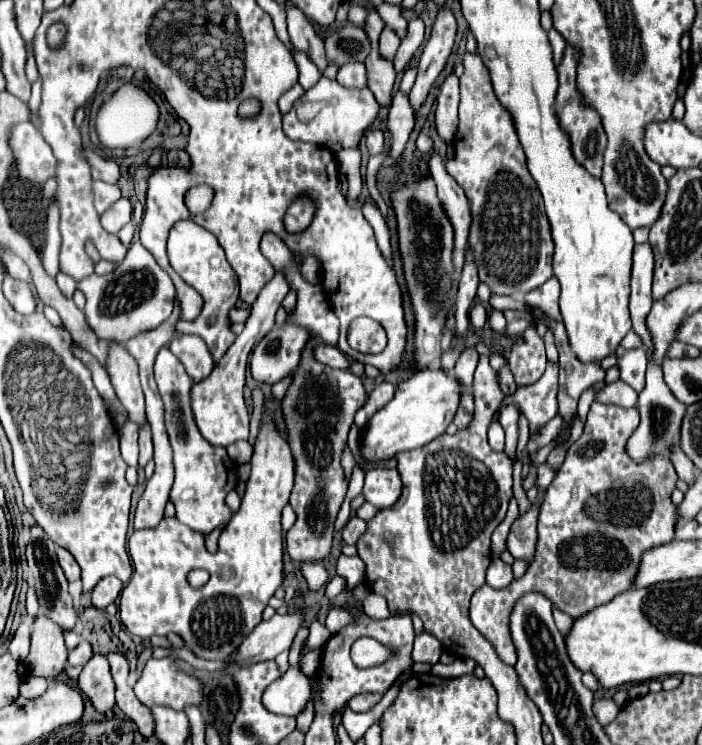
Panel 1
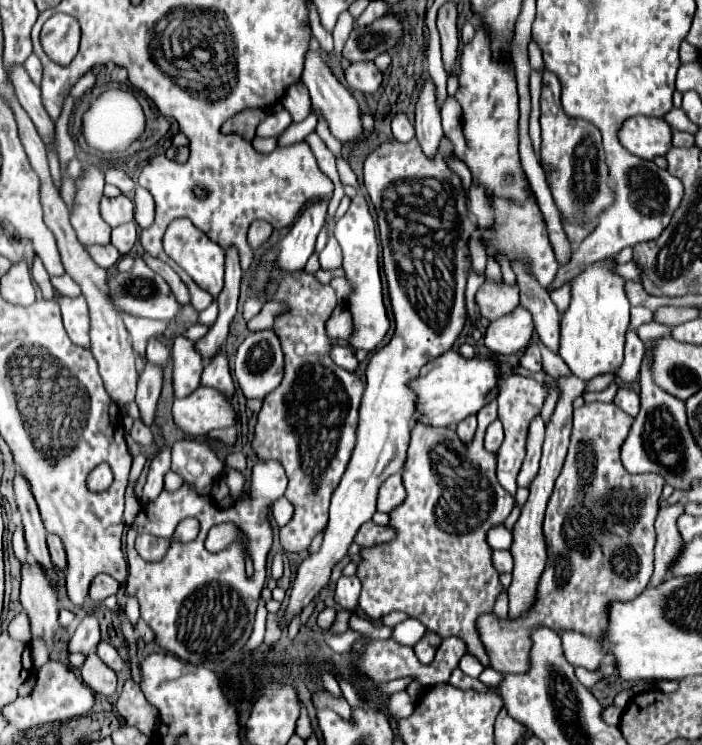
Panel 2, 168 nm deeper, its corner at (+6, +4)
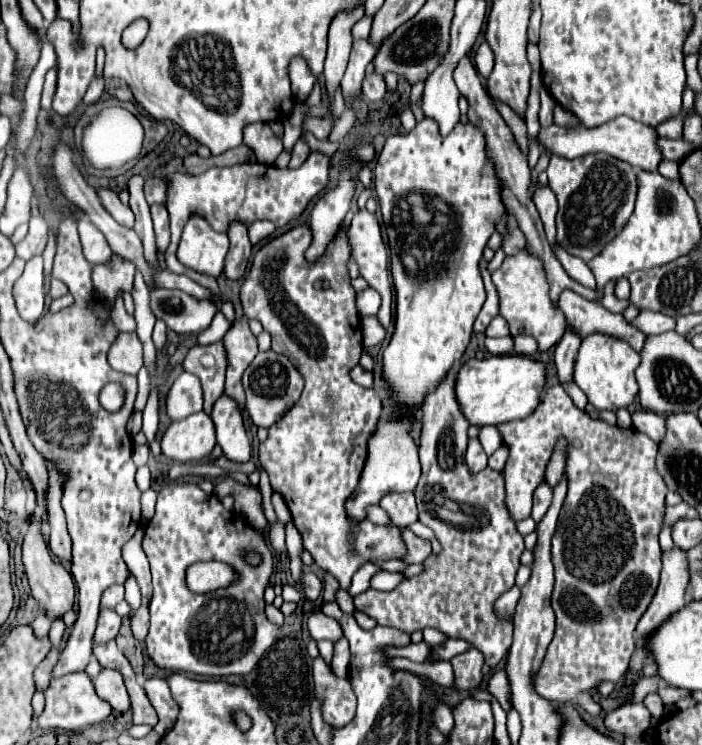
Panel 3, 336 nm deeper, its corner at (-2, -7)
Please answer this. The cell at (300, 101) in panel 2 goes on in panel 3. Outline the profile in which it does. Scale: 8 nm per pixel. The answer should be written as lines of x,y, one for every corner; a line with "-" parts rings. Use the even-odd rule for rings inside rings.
299,138
299,140
295,142
295,146
293,146
293,154
291,154
289,168
299,168
299,166
305,162
305,158
309,156
309,152
311,152
311,148
309,148
309,144
305,142
305,138

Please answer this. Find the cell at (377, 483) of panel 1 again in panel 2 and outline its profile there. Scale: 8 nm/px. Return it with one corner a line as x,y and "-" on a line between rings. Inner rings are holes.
393,475
389,477
381,489
379,489
379,497
377,497
377,511
383,513
391,513
395,507
401,505
401,501
405,501
405,487
401,481
401,475

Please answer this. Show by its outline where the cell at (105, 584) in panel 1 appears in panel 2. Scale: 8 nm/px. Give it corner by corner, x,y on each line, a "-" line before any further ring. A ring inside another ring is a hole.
101,573
101,575
97,575
97,577
93,579
91,589
89,589
89,597
91,597
93,601
103,601
103,599
107,599
109,595
117,595
117,591
119,591
119,583
117,583
111,575

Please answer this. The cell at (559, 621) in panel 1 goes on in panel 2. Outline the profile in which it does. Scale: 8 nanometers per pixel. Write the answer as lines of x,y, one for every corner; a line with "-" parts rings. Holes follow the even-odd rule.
563,633
563,653
573,667
585,667
589,671
597,671
605,659
605,649
601,643
579,637
579,633

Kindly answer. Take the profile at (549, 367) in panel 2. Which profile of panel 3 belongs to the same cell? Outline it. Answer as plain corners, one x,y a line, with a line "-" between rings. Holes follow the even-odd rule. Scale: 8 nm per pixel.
571,380
571,382
559,382
561,384
561,388
571,396
571,400
573,400
573,404
577,406
577,408
585,408
585,404
587,404
587,396
575,386
575,382

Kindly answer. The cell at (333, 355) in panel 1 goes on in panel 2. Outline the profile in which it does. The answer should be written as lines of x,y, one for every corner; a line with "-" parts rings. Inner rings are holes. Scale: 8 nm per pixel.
335,345
335,347
331,349
331,357
333,357
333,361
335,361
339,367
343,367
343,369
347,369
347,371
355,371
357,365
359,365
355,353
353,353
349,347
343,347
343,345

